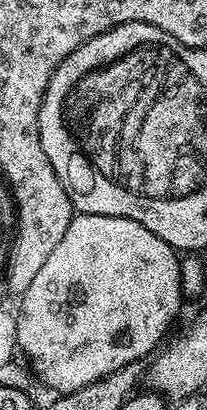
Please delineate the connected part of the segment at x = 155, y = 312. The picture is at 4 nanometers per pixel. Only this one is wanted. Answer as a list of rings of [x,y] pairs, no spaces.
[[[75,213],[68,232],[60,236],[60,244],[52,248],[40,272],[20,296],[22,307],[16,310],[18,350],[26,353],[35,376],[54,390],[50,392],[58,394],[71,394],[124,368],[124,364],[142,362],[145,354],[153,355],[163,345],[162,337],[184,303],[181,267],[179,251],[160,240],[156,232],[148,232],[144,224],[120,216]]]

